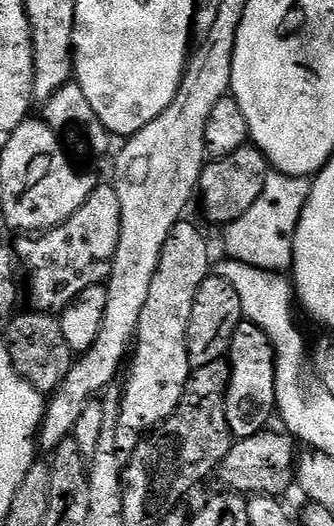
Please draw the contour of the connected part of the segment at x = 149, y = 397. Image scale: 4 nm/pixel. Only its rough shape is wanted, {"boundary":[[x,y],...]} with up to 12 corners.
{"boundary":[[189,219],[166,235],[132,370],[118,451],[170,419],[193,367],[194,295],[208,241]]}

